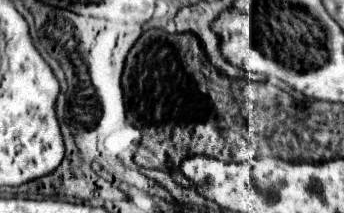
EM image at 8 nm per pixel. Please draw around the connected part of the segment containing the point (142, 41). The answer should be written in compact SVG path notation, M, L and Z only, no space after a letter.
M150 29L130 49L122 75L122 89L128 107L128 123L142 131L142 141L134 157L136 165L146 169L172 171L172 167L180 167L186 157L194 155L222 159L228 137L228 115L230 129L244 127L242 105L246 81L228 79L228 85L232 85L232 89L228 89L228 103L222 101L220 107L220 91L218 95L214 91L212 97L210 91L202 91L200 83L196 85L196 75L202 73L200 69L216 73L216 69L200 49L200 41L192 33L174 35L170 49L170 33Z

